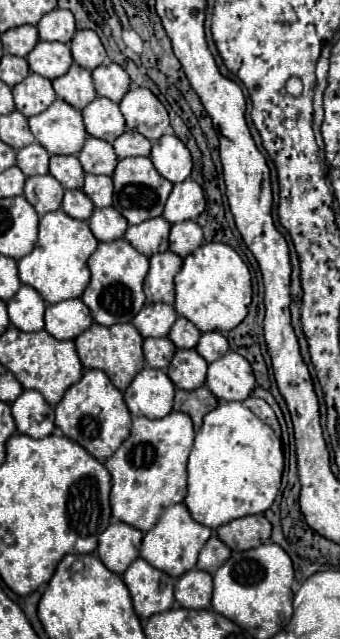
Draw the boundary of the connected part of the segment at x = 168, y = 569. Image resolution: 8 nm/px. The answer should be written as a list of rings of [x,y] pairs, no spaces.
[[[174,504],[174,506],[166,508],[164,514],[158,518],[156,526],[144,534],[144,540],[140,546],[140,556],[146,562],[150,562],[154,568],[166,572],[172,578],[178,578],[196,566],[198,554],[210,536],[212,536],[212,530],[208,526],[196,522],[184,504]]]

